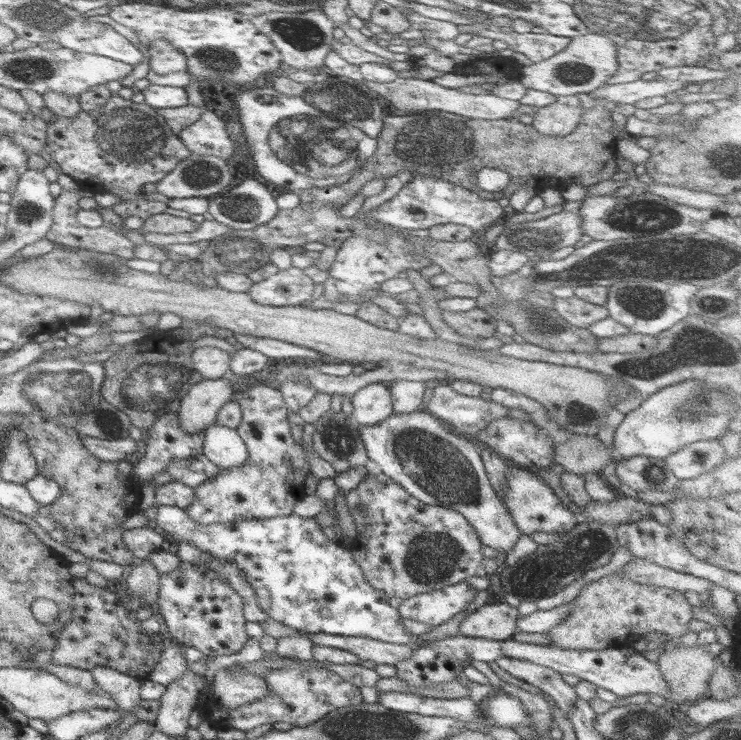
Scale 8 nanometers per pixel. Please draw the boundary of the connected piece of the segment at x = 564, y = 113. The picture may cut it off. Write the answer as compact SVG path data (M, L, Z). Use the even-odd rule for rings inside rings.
M553 102L543 108L539 107L530 126L543 137L565 137L574 132L583 111L581 105L569 107Z

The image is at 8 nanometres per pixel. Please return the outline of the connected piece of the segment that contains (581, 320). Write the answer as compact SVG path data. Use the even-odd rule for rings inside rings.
M575 295L569 298L553 297L553 309L573 328L588 329L591 323L608 316L608 310L604 306L585 302Z

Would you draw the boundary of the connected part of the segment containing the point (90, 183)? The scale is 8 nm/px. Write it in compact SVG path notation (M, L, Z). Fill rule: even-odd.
M117 95L110 96L104 106L93 111L79 112L74 118L58 118L52 116L46 123L46 142L43 155L55 162L61 168L61 173L72 178L81 188L88 188L92 192L110 192L119 198L119 204L111 207L113 213L121 217L121 221L129 216L135 216L145 221L151 216L164 213L166 206L161 202L147 200L141 191L141 186L147 182L157 182L181 160L190 156L187 148L178 140L177 136L166 126L156 110L144 103L134 104L131 100L123 100Z

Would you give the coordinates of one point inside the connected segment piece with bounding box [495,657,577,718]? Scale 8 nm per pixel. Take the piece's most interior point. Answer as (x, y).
(546, 680)

